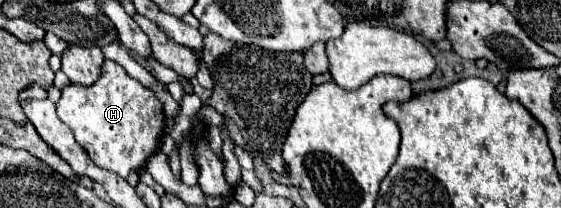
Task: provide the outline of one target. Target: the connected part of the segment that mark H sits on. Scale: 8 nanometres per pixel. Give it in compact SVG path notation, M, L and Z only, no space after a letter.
M104 59L102 75L94 85L66 85L56 103L56 111L92 161L122 177L140 171L148 163L160 149L166 129L166 117L162 103L158 103L158 95L154 95L150 87L142 87L142 83L130 79L130 75L110 59Z

